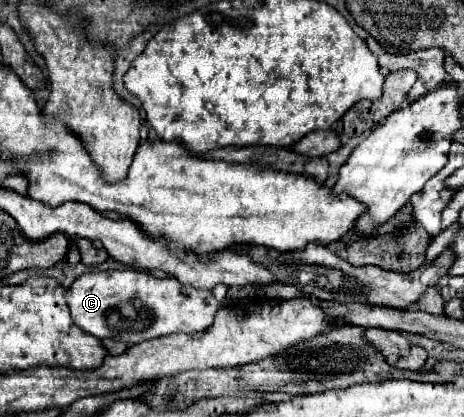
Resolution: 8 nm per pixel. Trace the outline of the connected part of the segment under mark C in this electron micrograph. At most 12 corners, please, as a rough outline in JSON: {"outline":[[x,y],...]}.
{"outline":[[144,270],[86,272],[76,326],[130,346],[204,332],[210,290]]}

